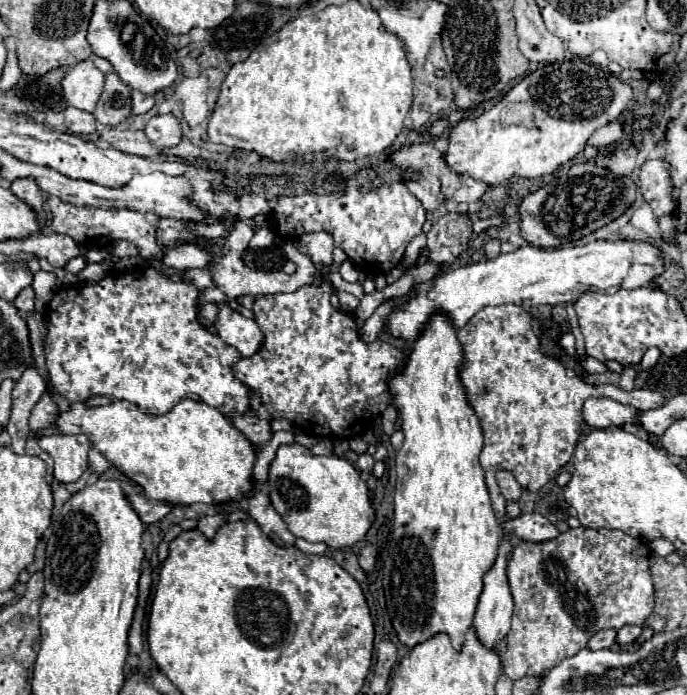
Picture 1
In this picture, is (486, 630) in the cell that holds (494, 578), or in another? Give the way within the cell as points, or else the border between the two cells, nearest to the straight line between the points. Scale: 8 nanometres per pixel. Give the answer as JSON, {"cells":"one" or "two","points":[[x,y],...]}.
{"cells":"one","points":[[488,604]]}

